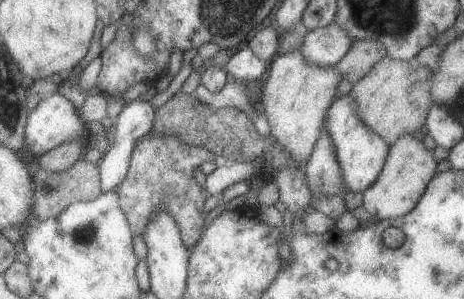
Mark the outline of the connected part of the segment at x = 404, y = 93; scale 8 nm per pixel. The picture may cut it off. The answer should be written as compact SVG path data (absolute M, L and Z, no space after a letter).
M387 56L377 61L350 90L364 125L378 133L389 146L402 135L414 134L415 131L422 129L434 103L430 93L432 74L428 67L416 63L415 60L402 61Z

